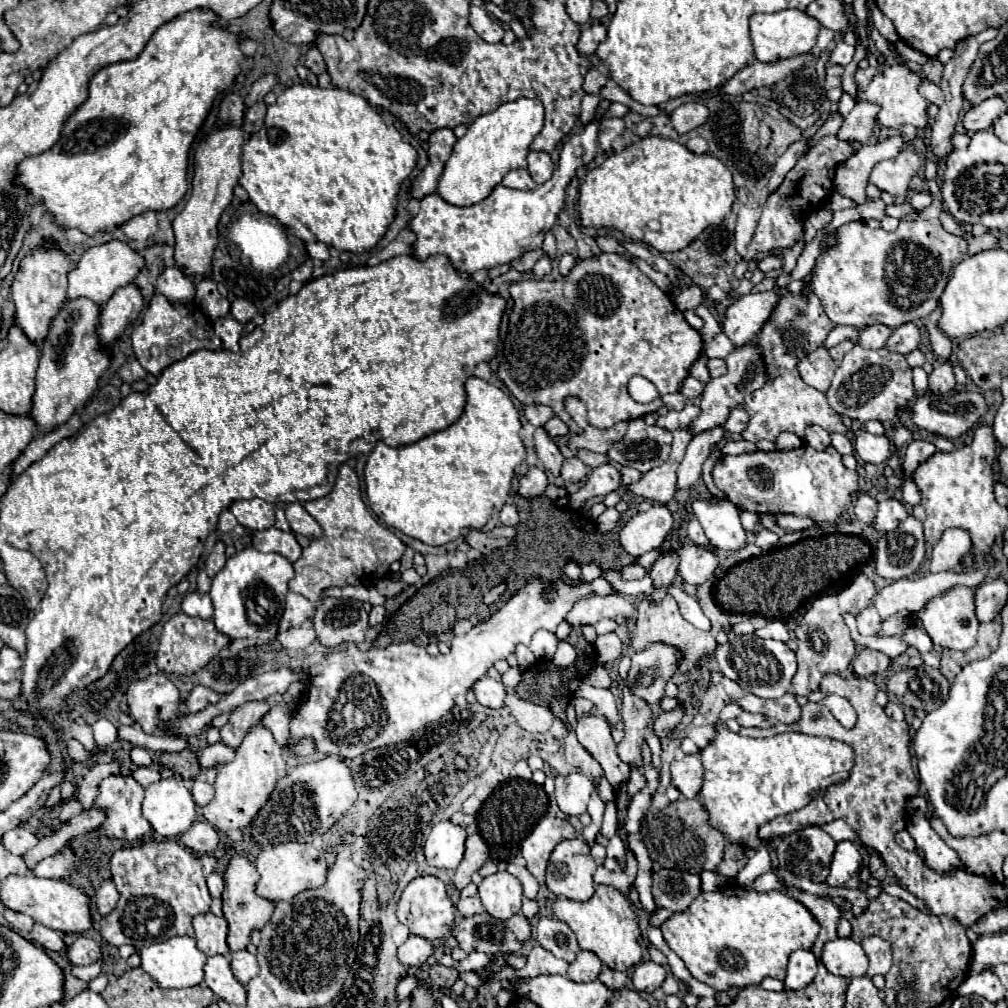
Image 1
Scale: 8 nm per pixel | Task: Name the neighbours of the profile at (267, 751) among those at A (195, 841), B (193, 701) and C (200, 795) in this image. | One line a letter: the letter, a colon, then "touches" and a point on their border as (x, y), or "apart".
A: touches (211, 825)
B: apart
C: touches (212, 797)

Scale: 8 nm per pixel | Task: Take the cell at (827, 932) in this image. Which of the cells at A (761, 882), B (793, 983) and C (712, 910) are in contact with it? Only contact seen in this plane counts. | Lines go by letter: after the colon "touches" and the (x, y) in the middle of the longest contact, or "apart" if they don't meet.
A: touches (780, 882)
B: touches (814, 954)
C: touches (808, 910)

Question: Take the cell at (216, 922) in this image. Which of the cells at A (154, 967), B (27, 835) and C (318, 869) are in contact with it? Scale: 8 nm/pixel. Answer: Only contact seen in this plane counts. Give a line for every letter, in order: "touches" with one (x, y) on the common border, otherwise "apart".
A: touches (198, 948)
B: apart
C: apart

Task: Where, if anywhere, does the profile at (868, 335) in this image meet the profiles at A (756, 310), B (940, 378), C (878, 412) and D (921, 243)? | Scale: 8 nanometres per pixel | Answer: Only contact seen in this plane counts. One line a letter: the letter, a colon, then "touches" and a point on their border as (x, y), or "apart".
A: apart
B: apart
C: touches (869, 348)
D: touches (877, 322)

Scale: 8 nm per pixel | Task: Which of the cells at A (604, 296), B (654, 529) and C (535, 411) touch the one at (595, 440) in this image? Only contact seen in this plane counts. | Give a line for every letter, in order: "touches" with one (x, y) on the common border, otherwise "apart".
A: touches (610, 427)
B: apart
C: apart

